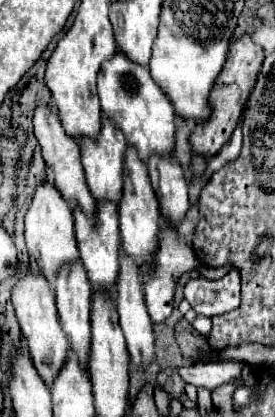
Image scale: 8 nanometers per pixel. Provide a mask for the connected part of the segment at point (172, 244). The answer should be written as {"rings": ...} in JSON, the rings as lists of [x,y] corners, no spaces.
{"rings":[[[163,223],[161,225],[161,239],[157,243],[157,271],[153,271],[153,275],[149,275],[149,279],[145,279],[145,275],[143,275],[145,303],[147,303],[147,309],[149,309],[149,315],[155,323],[161,323],[171,315],[175,283],[179,281],[179,277],[183,273],[197,267],[197,263],[199,261],[197,261],[195,253],[189,249],[189,245],[185,243],[185,239],[181,239],[175,231],[169,231],[169,227],[165,227],[165,223]]]}

